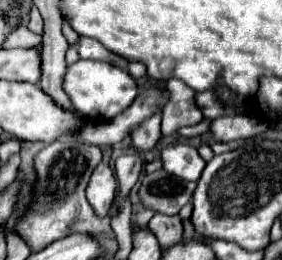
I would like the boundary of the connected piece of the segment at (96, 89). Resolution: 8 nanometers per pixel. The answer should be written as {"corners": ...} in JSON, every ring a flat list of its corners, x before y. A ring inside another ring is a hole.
{"corners":[[76,61,64,75,64,91,74,109,92,121,108,121,122,113,138,95,136,81,124,71,106,61]]}

